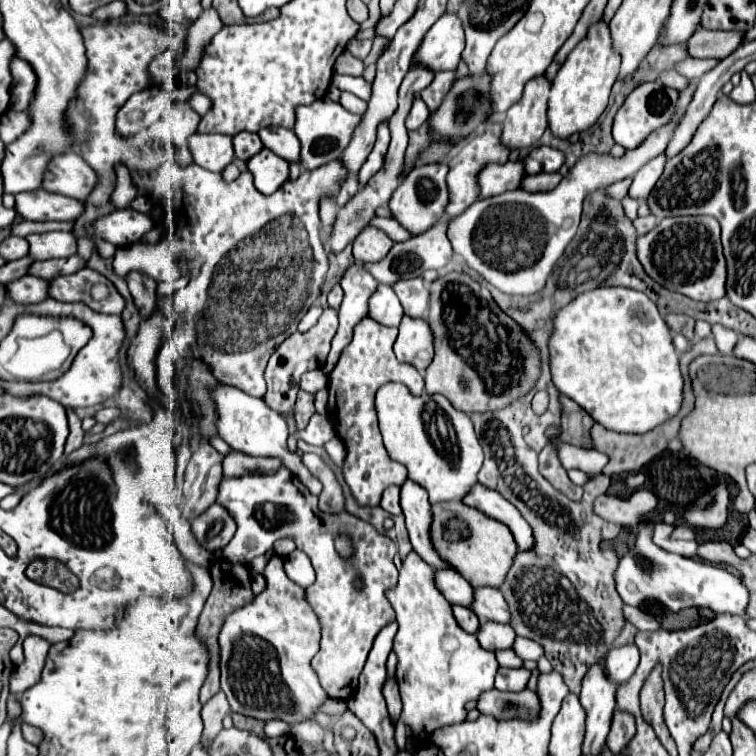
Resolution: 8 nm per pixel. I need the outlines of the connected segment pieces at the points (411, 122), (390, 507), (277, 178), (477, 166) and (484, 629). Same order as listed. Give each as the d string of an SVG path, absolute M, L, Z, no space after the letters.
M416 97L416 99L414 99L414 105L412 105L410 113L408 113L408 119L406 119L406 129L408 129L408 131L418 129L426 119L428 119L426 103L424 103L420 97Z
M390 487L390 489L386 489L384 495L382 495L380 507L382 507L384 511L388 511L390 515L400 515L400 513L402 513L402 511L400 511L400 487Z
M262 149L260 153L256 153L246 165L254 175L254 185L264 195L270 195L278 187L282 187L282 183L290 177L288 161L278 157L270 149Z
M490 123L486 125L486 129L482 133L478 133L478 137L466 141L464 145L458 147L458 151L450 157L450 171L446 177L448 189L450 189L450 201L446 205L446 215L448 217L456 217L462 215L466 211L466 207L470 207L474 201L478 201L480 197L480 189L478 189L478 175L480 171L490 165L490 163L506 163L510 151L500 143L500 123Z
M482 623L478 631L478 641L484 649L488 651L498 651L498 649L512 649L516 639L514 629L510 625L500 625L500 623Z

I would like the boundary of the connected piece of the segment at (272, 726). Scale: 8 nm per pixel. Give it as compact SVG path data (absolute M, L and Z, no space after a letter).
M274 719L274 721L266 723L264 733L266 733L266 737L280 737L282 733L290 733L290 727L288 727L288 723Z

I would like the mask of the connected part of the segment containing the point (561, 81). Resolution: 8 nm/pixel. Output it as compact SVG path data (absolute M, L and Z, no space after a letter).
M598 21L594 27L588 29L586 39L576 45L576 49L568 55L562 69L558 71L556 79L552 81L550 101L548 101L548 127L556 139L568 139L574 133L582 133L598 121L604 113L610 97L610 89L616 81L620 57L612 49L610 29L606 23Z

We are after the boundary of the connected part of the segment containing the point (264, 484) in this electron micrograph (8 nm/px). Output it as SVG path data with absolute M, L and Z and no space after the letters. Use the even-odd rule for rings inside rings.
M282 467L274 475L246 475L246 477L238 477L238 479L224 477L224 481L220 483L220 493L218 493L216 501L220 505L224 505L238 523L238 531L236 531L234 539L222 549L224 559L228 559L232 563L248 565L256 555L272 549L274 541L282 539L282 537L294 539L296 547L310 557L314 571L316 571L316 581L314 581L314 585L310 585L306 589L306 601L318 615L318 621L322 627L320 651L312 659L312 669L318 673L320 683L326 689L328 697L336 697L336 699L344 699L344 701L350 699L358 687L358 675L364 667L364 661L368 657L374 637L378 635L378 631L384 625L392 623L394 615L396 615L390 601L384 597L384 591L394 587L398 581L398 569L394 565L394 555L398 551L396 543L386 533L378 533L370 523L354 517L348 511L328 515L328 523L326 523L320 517L318 497L314 497L306 489L306 485L302 485L298 481L298 477L294 477L294 473L290 473L286 467ZM338 533L346 533L346 537L350 537L350 543L354 545L354 557L350 557L350 561L342 561L342 557L338 557L338 551L334 549L334 537L338 537ZM354 573L362 573L362 589L354 589Z

